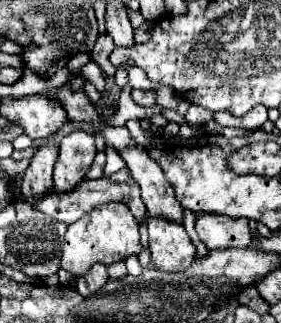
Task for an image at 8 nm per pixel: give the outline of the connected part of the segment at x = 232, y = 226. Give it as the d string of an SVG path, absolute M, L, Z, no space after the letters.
M196 215L196 233L208 251L240 249L250 245L250 227L246 219L228 219L228 215Z

